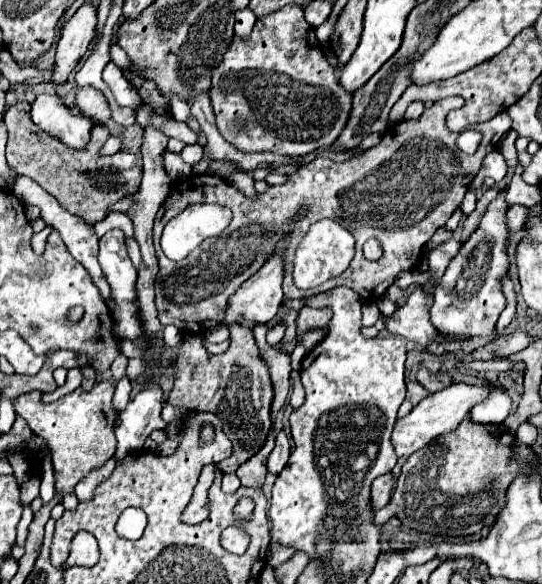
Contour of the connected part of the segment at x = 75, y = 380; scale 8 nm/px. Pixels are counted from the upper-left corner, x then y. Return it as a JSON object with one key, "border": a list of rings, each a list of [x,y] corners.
{"border":[[[72,367],[72,369],[68,369],[68,379],[66,379],[66,383],[64,383],[62,387],[58,387],[54,393],[44,393],[44,401],[48,403],[48,401],[56,401],[56,399],[64,397],[66,393],[74,391],[76,387],[80,387],[82,381],[84,381],[82,367]]]}

